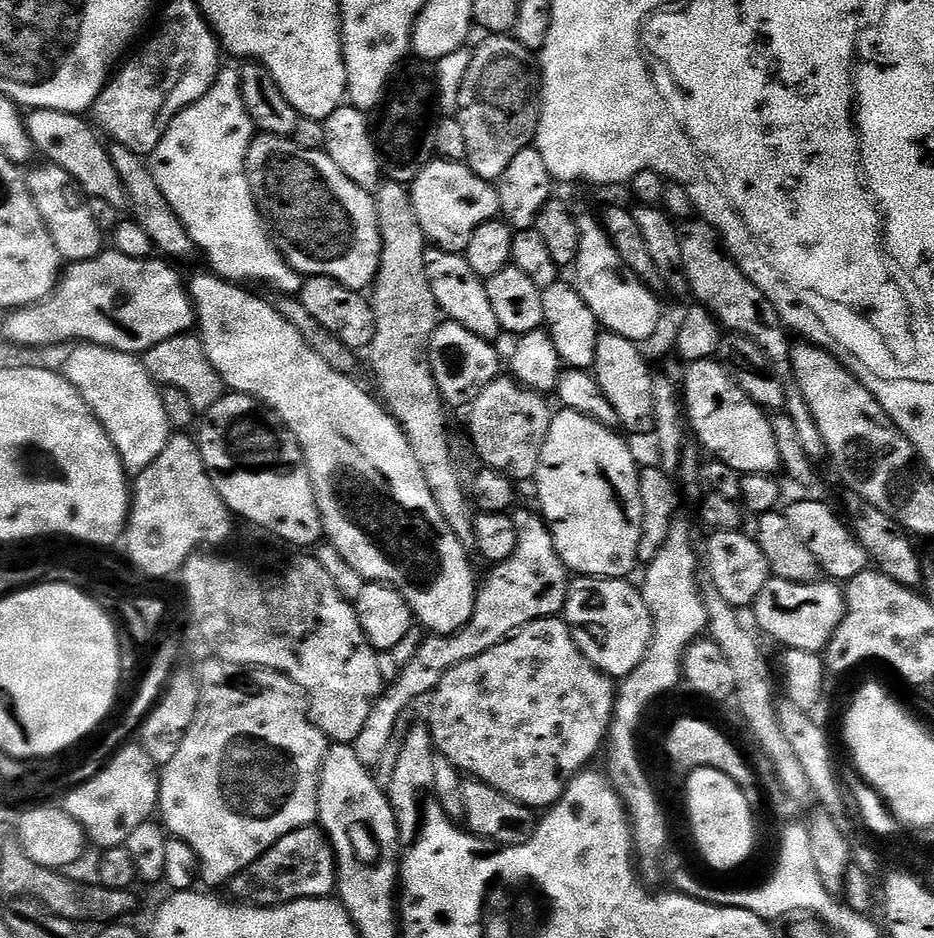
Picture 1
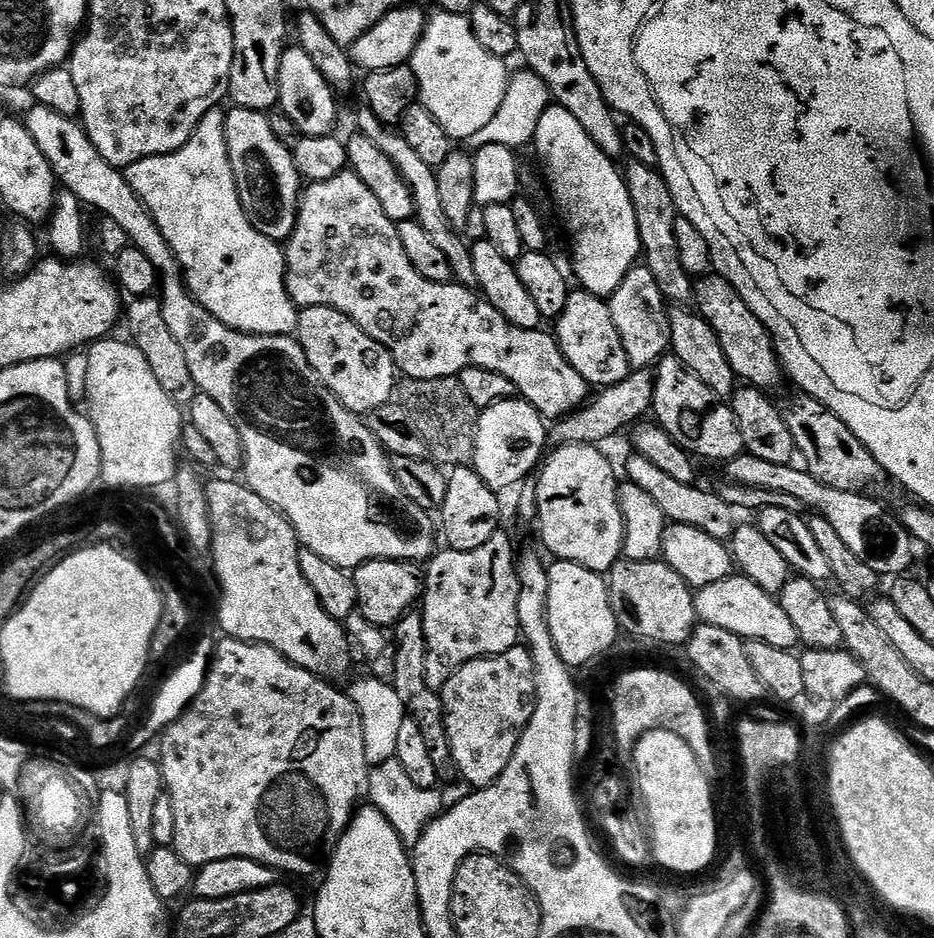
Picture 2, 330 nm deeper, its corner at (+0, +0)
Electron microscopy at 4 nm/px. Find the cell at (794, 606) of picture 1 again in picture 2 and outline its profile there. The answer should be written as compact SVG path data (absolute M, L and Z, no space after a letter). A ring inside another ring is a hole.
M730 575L722 582L714 582L714 586L699 589L695 597L699 623L730 630L745 641L761 640L770 646L789 650L797 647L800 635L798 630L794 630L794 622L790 622L786 610L782 610L779 599L773 593L762 590L762 586L750 582L746 575Z

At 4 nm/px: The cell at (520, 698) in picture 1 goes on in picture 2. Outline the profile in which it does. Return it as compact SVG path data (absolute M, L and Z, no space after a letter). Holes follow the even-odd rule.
M517 646L497 656L472 660L448 679L442 699L457 773L473 789L489 788L506 770L536 709L534 658L527 647Z

